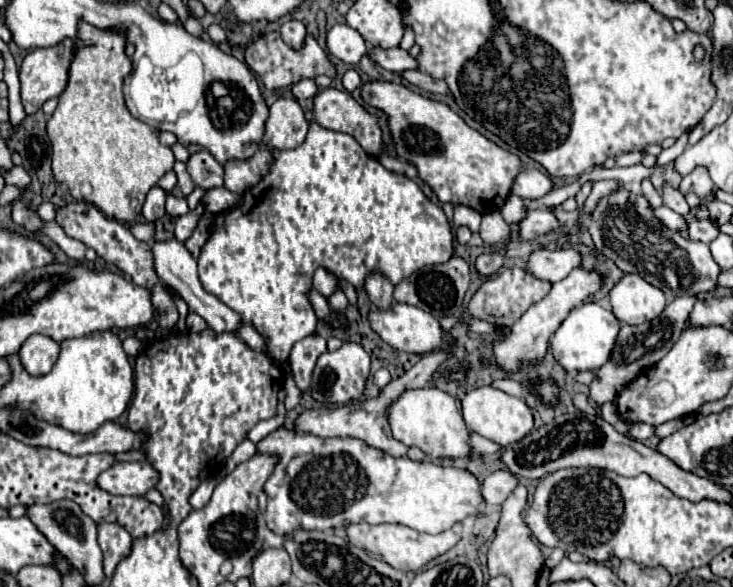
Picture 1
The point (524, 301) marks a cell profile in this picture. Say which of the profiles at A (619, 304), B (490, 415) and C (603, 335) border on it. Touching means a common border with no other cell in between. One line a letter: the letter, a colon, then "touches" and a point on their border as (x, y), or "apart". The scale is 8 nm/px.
A: apart
B: apart
C: apart

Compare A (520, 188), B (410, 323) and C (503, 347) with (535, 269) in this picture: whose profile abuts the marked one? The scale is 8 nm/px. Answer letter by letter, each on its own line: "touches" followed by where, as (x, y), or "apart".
A: apart
B: apart
C: touches (567, 274)

